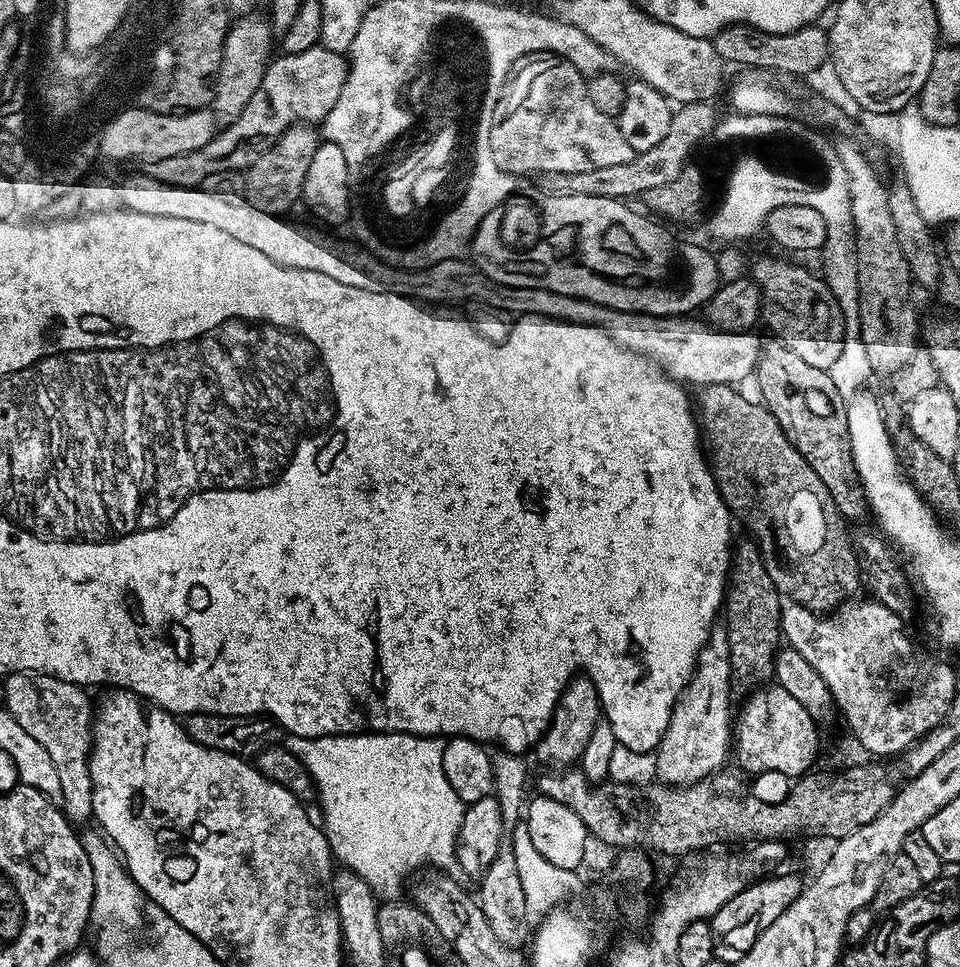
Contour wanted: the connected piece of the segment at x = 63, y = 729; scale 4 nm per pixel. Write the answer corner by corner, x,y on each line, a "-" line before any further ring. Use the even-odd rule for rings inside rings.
12,672
3,677
4,704
3,707
12,715
14,722
50,754
50,762
54,762
54,770
58,770
62,811
69,821
89,819
92,816
92,779
88,769
88,754
92,747
92,722
94,719
94,704
88,701
83,687
70,682
62,682
53,676
38,674
37,672

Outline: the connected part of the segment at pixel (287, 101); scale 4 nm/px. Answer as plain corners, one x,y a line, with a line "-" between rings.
317,46
302,50
302,54
280,54
269,63
262,78
262,86
254,90
254,98
238,114
232,124
225,124
206,146
193,152
178,154
174,158
162,158
147,165
147,175
170,186
201,187
210,174
243,173
263,152
270,150
274,142
292,124
301,122
319,125
334,110
342,86
346,86
349,61
341,53

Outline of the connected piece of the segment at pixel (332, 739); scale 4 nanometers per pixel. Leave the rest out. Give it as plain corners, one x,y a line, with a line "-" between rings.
378,730
373,734
345,734
342,736
294,736
289,735
286,740
286,746
306,766
306,770
312,775
312,780
316,783
316,796
320,800
320,812
324,815
322,819
323,827
326,829
328,844
332,847
333,857
340,860
347,871
358,874
370,886
370,890
381,901
399,900
406,886
403,886
404,879
408,872
423,869
425,866
444,866
440,864
456,864
456,840
460,837
460,827
464,817
465,805
454,794
454,790
446,782
446,770
440,768
440,756
443,751
445,741
435,739
430,736
409,736
401,734
396,730

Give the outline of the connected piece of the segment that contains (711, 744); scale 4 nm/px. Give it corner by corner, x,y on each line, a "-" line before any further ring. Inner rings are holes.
716,626
713,627
712,633
708,636
708,641
702,646
702,650
698,654
698,658
696,659
696,668
692,672
692,676
688,679
688,684
685,688
683,688
680,692
679,698
674,702
674,706
672,707
672,713
670,714
670,722
666,726
666,734
660,740
660,745
656,748
654,753
656,757
656,780
662,784
670,784
673,786
687,786
689,784
696,784
702,778
706,778
712,772
719,772
721,769
725,767
724,759
729,759
730,756
730,739
732,736
732,732
730,729
730,720
728,724
728,690
733,687
733,679
732,679
732,667
730,666
730,662
728,659
730,658
730,646
728,645
728,634
727,631
723,627

